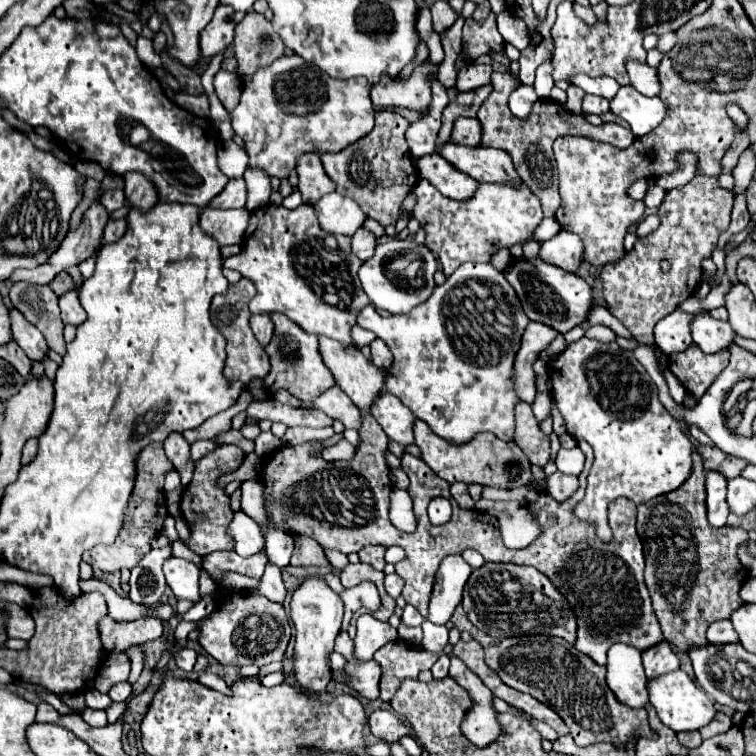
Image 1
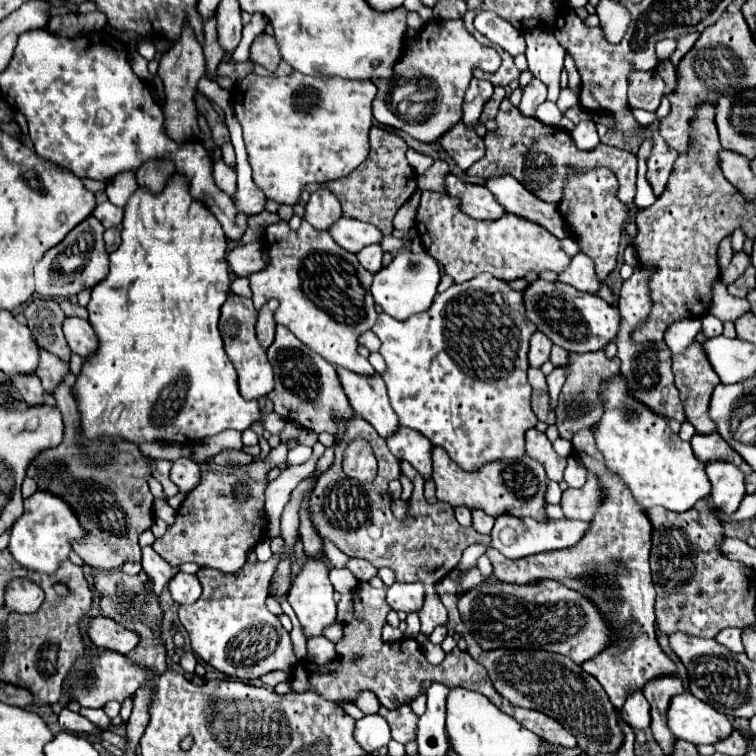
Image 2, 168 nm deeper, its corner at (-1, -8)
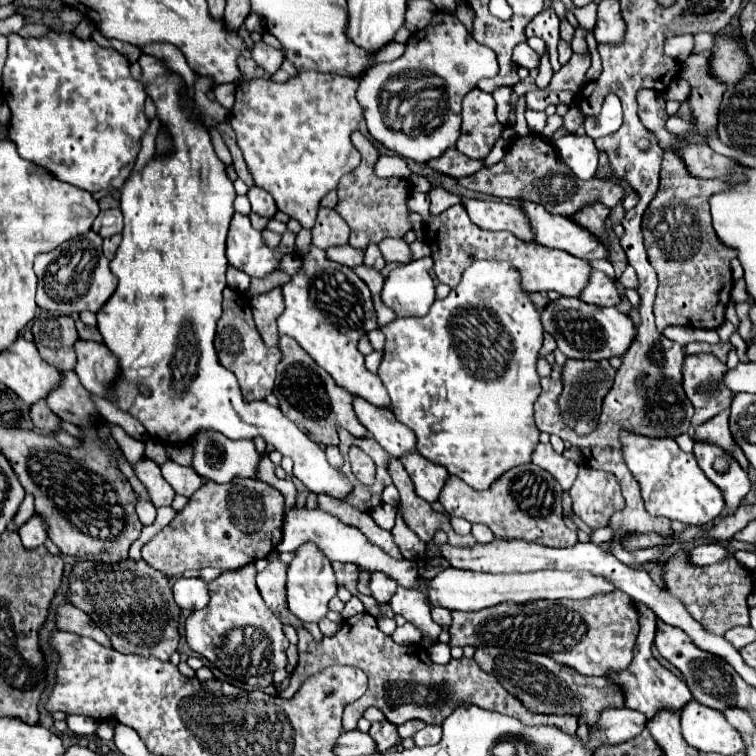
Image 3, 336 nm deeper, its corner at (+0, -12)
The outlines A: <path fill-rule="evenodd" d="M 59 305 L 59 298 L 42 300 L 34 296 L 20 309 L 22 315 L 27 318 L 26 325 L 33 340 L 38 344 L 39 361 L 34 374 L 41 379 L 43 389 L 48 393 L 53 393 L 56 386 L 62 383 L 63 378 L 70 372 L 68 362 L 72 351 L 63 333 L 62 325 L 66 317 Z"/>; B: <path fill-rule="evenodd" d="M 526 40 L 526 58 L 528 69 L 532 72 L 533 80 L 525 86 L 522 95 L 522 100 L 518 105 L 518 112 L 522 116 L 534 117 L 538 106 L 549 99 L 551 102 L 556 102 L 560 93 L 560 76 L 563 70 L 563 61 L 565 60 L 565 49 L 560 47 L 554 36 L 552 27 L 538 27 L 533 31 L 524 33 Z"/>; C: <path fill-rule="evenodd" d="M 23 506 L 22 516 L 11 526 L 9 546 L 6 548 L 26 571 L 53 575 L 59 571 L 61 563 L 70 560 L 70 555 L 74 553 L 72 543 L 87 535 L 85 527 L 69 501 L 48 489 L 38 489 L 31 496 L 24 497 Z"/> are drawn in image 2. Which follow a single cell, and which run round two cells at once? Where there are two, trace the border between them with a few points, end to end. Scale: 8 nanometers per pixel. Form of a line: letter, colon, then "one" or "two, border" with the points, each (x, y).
A: two, border (38, 347), (44, 347), (67, 363)
B: two, border (534, 78), (536, 77), (546, 87), (546, 98)
C: one

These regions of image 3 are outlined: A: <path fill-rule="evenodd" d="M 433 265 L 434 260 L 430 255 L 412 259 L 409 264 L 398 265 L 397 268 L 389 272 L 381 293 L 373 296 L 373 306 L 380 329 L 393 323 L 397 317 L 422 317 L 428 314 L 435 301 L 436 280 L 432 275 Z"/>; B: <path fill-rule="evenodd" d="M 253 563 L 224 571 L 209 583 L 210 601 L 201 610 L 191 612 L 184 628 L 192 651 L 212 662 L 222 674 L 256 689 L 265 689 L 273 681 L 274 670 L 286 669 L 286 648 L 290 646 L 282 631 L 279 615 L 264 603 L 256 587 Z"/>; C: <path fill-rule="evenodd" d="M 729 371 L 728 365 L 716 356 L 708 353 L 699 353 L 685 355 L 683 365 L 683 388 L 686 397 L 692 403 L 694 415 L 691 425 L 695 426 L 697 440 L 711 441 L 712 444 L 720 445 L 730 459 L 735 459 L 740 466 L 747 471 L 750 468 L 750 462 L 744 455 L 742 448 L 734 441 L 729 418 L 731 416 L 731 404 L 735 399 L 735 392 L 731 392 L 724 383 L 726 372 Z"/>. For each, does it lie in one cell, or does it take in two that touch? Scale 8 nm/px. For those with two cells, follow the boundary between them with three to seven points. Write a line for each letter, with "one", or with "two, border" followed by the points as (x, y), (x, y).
A: two, border (381, 293), (380, 297), (383, 302), (397, 316)
B: one
C: two, border (728, 409), (720, 411), (696, 427)

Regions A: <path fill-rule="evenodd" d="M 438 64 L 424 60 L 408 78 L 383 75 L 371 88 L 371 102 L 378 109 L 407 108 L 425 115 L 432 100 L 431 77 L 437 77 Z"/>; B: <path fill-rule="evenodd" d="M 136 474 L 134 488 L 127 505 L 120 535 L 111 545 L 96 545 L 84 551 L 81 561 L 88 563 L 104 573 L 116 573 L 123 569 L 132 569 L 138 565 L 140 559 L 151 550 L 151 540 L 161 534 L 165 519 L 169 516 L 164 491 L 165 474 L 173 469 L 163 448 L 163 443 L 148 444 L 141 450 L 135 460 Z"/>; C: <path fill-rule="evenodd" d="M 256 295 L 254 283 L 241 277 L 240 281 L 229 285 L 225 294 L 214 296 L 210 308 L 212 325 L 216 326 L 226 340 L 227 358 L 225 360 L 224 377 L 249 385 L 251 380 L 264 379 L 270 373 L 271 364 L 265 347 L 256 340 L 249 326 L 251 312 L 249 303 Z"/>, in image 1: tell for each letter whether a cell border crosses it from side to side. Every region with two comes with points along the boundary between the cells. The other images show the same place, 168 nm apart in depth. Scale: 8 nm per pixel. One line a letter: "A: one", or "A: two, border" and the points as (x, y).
A: one
B: one
C: one

